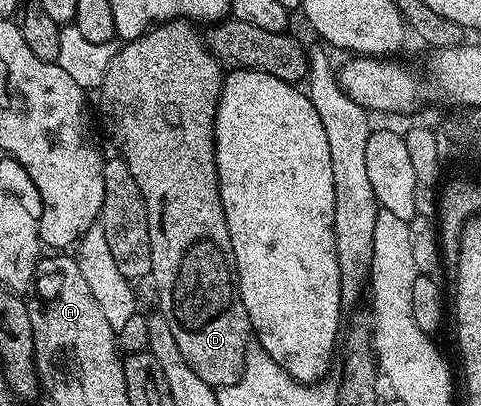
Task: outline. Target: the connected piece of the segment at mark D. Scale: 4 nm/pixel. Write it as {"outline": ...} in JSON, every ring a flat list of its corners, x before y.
{"outline":[[165,20,162,24,155,24,147,28,146,33,135,40,127,40,118,49,118,53,108,63,107,73,104,74,100,87,102,93,102,124,110,131,112,139,118,143,117,151,122,161,132,170,132,178,136,178,136,186,140,186,140,194,144,194,144,202,148,210,148,238,152,246,152,270,149,279,154,280,154,288,158,291,157,311,168,322,168,330,172,330,172,338,176,338,176,346,180,346,180,354,184,354,186,361,216,390,224,386,232,386,240,378,246,365,246,347,252,343,250,319,248,310,244,310,244,302,240,298,238,289,238,275,234,269,234,255,232,242,228,238,228,222,224,218,224,206,220,202,220,186,218,185,218,171,216,170,216,154,214,153,214,123,216,110,222,93,222,78,224,69,214,55,206,48,206,41,194,29,191,21]]}

